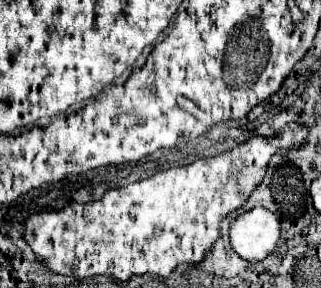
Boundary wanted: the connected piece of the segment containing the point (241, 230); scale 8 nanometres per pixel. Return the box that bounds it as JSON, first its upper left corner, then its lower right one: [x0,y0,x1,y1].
[229,207,279,261]

